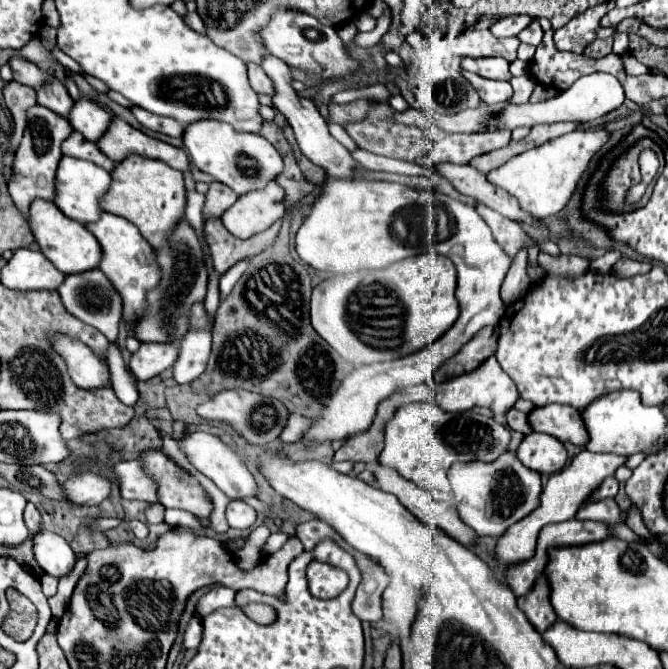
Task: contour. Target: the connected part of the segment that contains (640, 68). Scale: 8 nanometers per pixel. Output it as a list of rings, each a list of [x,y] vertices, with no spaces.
[[[623,53],[621,55],[623,57],[623,63],[625,63],[625,69],[629,71],[629,73],[637,73],[637,75],[643,75],[643,73],[647,73],[649,69],[641,63],[641,61],[637,61],[631,53]]]

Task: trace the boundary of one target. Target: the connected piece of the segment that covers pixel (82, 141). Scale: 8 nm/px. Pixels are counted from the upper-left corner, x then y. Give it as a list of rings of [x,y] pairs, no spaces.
[[[75,131],[63,141],[61,151],[63,151],[63,155],[71,155],[71,157],[77,157],[77,159],[93,161],[95,165],[99,165],[99,167],[103,167],[103,169],[107,169],[107,171],[111,171],[111,169],[115,167],[115,163],[113,163],[109,157],[105,157],[105,155],[97,149],[95,143],[87,141],[81,133],[75,133]]]

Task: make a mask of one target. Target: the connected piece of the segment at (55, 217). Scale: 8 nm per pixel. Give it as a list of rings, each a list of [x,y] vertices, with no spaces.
[[[35,199],[29,207],[29,229],[41,247],[41,253],[57,267],[61,273],[83,273],[87,269],[95,269],[99,265],[99,243],[95,237],[77,221],[65,217],[51,201]]]

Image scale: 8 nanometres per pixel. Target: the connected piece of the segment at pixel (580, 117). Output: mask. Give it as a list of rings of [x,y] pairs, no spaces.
[[[591,73],[587,77],[581,77],[579,81],[575,81],[575,85],[567,91],[561,91],[561,95],[557,95],[555,99],[543,101],[543,103],[525,103],[525,105],[511,105],[511,109],[507,109],[507,117],[503,117],[503,121],[507,121],[507,125],[511,125],[511,131],[515,127],[533,127],[539,123],[557,123],[557,121],[575,121],[575,123],[587,123],[593,119],[599,119],[615,109],[621,107],[621,103],[625,101],[625,93],[619,81],[615,81],[613,75],[607,73]]]

